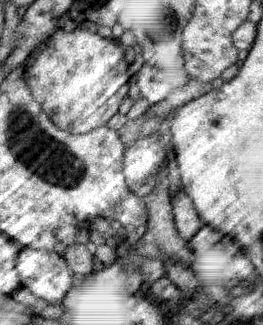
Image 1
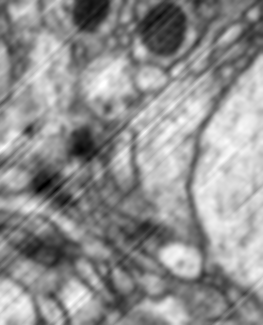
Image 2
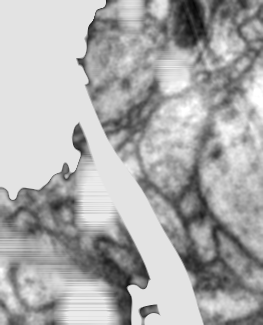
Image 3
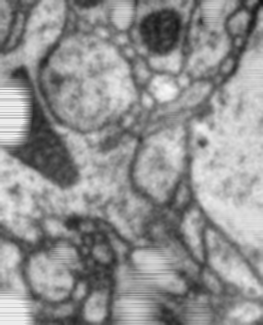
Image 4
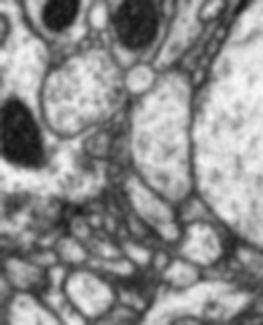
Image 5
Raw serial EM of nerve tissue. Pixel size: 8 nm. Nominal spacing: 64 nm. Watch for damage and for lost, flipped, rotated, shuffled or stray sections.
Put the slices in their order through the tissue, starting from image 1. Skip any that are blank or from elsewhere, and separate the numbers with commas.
1, 4, 3, 5, 2

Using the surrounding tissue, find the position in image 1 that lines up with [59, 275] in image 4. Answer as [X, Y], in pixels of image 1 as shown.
[60, 275]

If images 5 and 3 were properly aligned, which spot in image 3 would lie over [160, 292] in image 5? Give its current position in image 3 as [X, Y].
[121, 295]

